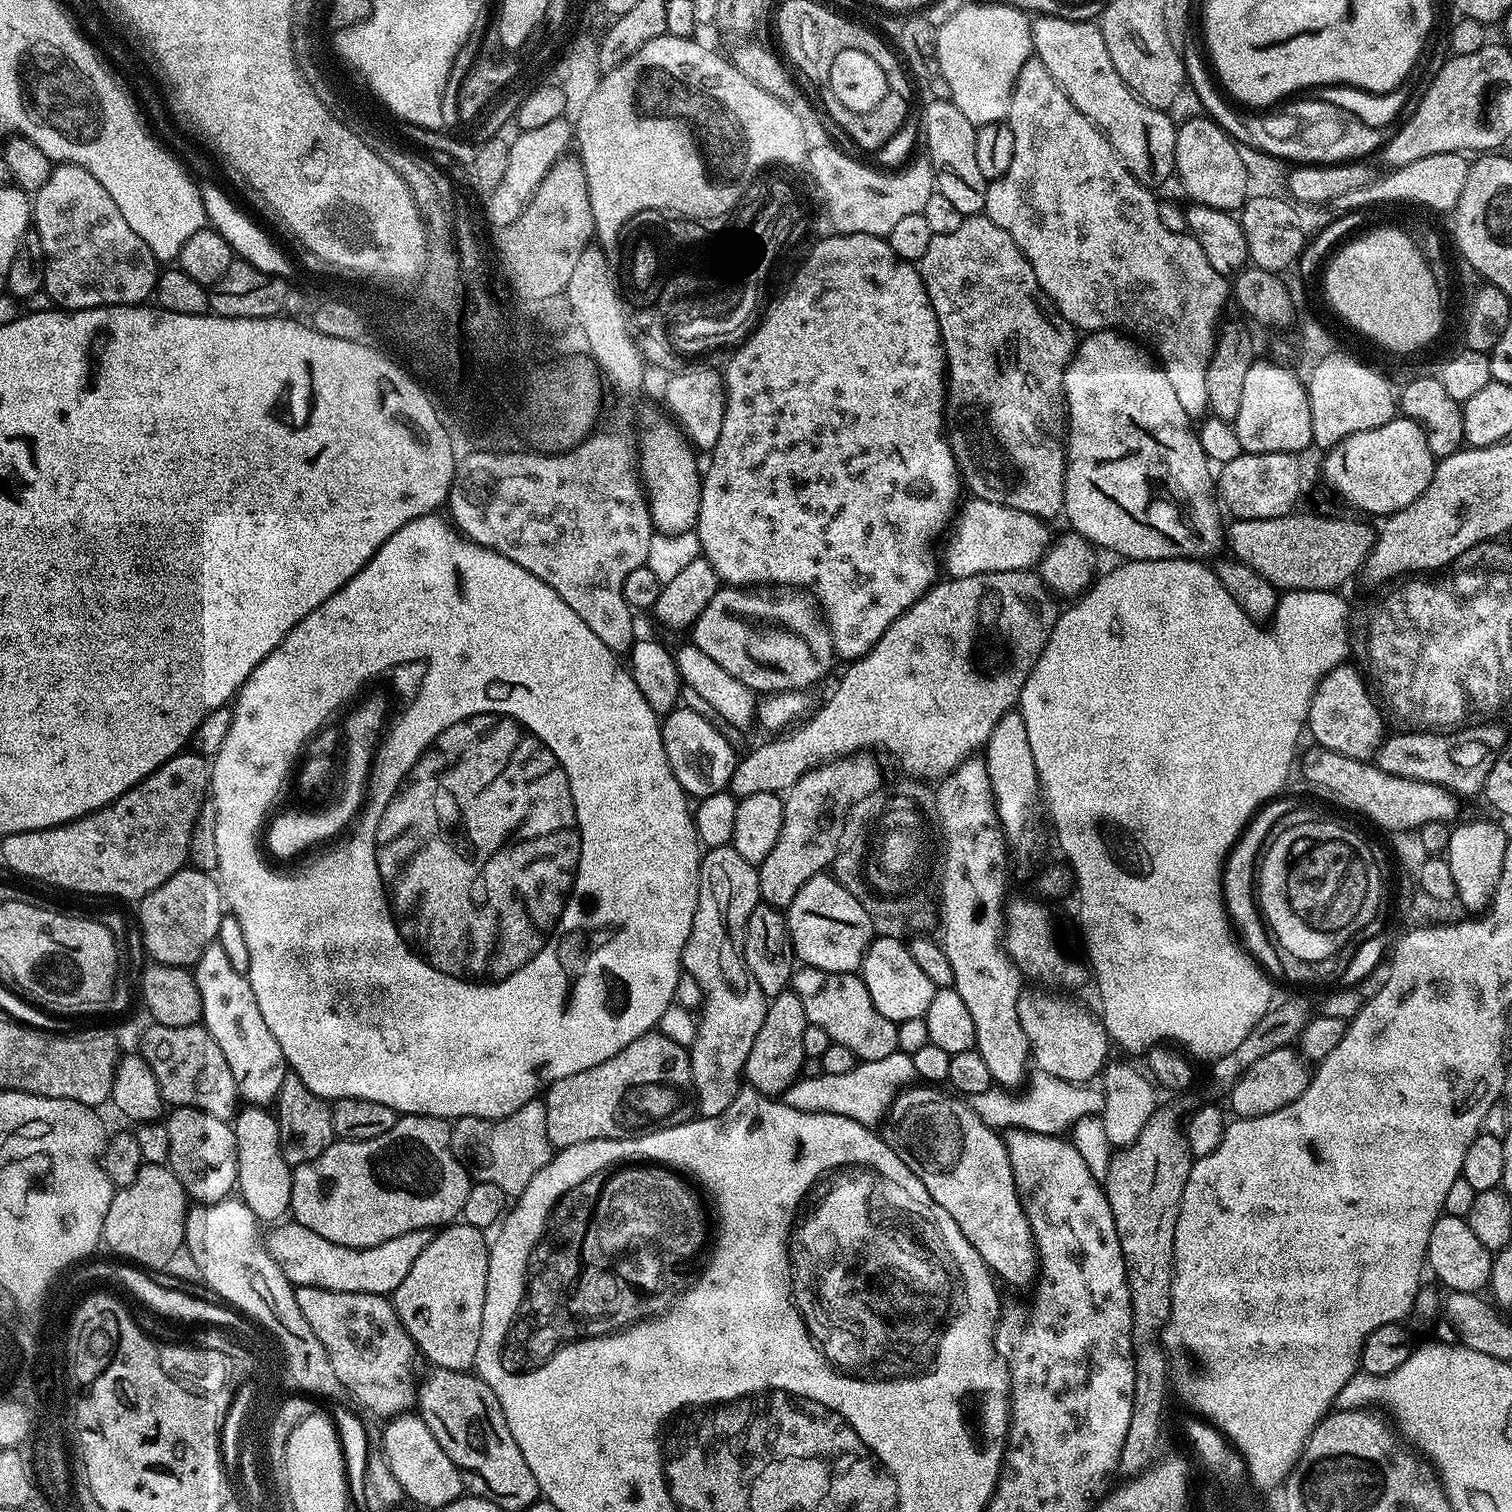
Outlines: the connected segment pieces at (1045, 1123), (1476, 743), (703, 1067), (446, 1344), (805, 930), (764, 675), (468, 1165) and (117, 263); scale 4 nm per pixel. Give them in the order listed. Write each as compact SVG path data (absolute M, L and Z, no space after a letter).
M1036 1070L1027 1077L1022 1096L1012 1096L1016 1094L1009 1094L994 1086L982 1094L971 1097L970 1103L973 1110L982 1118L982 1122L986 1122L986 1126L991 1128L997 1130L1025 1128L1028 1132L1060 1136L1067 1133L1081 1118L1101 1115L1105 1096L1101 1089L1090 1087L1092 1086L1070 1083L1052 1074Z
M1468 726L1463 730L1452 730L1445 734L1443 731L1414 731L1399 732L1389 735L1380 741L1380 747L1376 749L1374 763L1376 767L1381 768L1390 776L1397 776L1406 780L1416 780L1426 784L1437 784L1442 788L1447 788L1449 792L1457 797L1472 796L1483 793L1484 783L1490 774L1490 770L1496 761L1496 752L1480 752L1480 744L1496 744L1499 745L1505 739L1506 733L1503 727L1488 726L1492 728L1472 728L1476 726Z
M731 846L727 848L709 848L703 853L700 861L700 893L698 894L698 910L694 910L694 926L690 930L690 938L688 944L684 948L683 971L692 975L694 983L700 987L700 992L704 995L704 1017L701 1015L698 1020L696 1030L696 1041L690 1046L690 1055L692 1057L692 1087L694 1089L694 1108L696 1108L701 1117L720 1116L731 1108L732 1104L737 1100L742 1091L742 1077L744 1075L744 1067L746 1066L746 1058L750 1054L750 1050L754 1046L754 1038L758 1038L758 1030L762 1030L762 1018L766 1018L766 1010L768 1009L769 997L762 994L762 986L758 986L758 982L754 978L754 974L750 974L750 970L746 966L746 958L744 957L744 935L748 929L748 919L752 911L756 909L756 905L761 903L760 887L758 886L758 878L760 877L757 865L746 862L746 858L742 858L742 854L738 854L738 850L734 850Z
M453 1222L437 1231L433 1235L431 1242L426 1246L426 1250L422 1250L422 1254L414 1260L414 1266L410 1266L410 1274L406 1274L406 1278L402 1278L402 1282L397 1286L394 1293L394 1303L396 1306L396 1317L402 1322L402 1326L408 1332L408 1337L412 1339L416 1345L419 1355L425 1356L429 1361L429 1365L437 1368L449 1368L455 1372L467 1372L476 1363L476 1355L478 1354L478 1338L482 1334L482 1306L486 1302L486 1282L490 1275L490 1244L486 1239L485 1233L479 1228L470 1226L463 1222Z
M831 874L810 878L800 887L794 902L786 909L786 919L792 951L801 965L831 972L856 972L859 969L864 951L874 939L874 916L868 908L864 909L863 902L851 890Z
M722 586L714 598L710 598L706 610L691 625L690 631L691 643L696 644L698 650L714 658L726 674L734 674L738 682L756 694L811 689L811 684L818 683L831 670L834 661L832 629L822 615L817 597L800 586Z
M543 1099L526 1102L518 1110L497 1120L483 1120L481 1116L462 1116L450 1124L450 1146L458 1162L476 1182L494 1182L502 1186L509 1197L520 1195L530 1178L550 1162L554 1149L546 1134L546 1106Z
M60 162L51 169L47 182L34 193L32 218L34 236L36 232L42 253L42 292L56 303L53 305L57 309L77 312L83 308L101 308L111 304L144 304L147 296L149 299L155 293L158 275L156 256L146 242L130 230L126 218L122 218L122 210L114 206L114 198L106 194L102 182L98 182L94 174L82 170L82 166Z

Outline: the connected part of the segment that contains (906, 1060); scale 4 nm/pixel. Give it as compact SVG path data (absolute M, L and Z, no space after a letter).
M897 1050L886 1054L886 1058L857 1063L856 1068L847 1074L824 1074L818 1078L797 1078L782 1093L782 1103L794 1110L838 1114L859 1124L876 1126L883 1121L898 1089L911 1083L916 1077L911 1055Z

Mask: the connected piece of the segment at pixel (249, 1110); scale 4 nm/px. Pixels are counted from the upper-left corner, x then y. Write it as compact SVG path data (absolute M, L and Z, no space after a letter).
M244 1106L237 1111L231 1126L238 1154L236 1182L239 1199L250 1206L257 1221L279 1221L287 1217L292 1207L293 1165L286 1162L284 1151L280 1149L280 1127L275 1115L264 1106Z

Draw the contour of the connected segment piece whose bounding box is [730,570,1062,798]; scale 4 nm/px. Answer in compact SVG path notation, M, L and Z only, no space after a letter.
M1032 570L983 572L977 576L958 576L942 580L933 583L932 587L920 599L913 602L885 630L882 638L878 638L878 642L866 655L851 661L845 667L848 669L845 670L844 677L837 682L836 689L828 696L828 701L816 713L813 711L807 719L797 723L791 730L785 731L783 734L773 735L768 738L765 744L760 744L757 748L750 749L745 756L743 753L737 759L730 785L730 791L733 796L743 798L750 794L762 794L763 792L787 793L788 789L794 786L794 782L798 782L798 778L805 776L811 768L818 768L822 764L848 758L853 754L867 753L864 752L867 748L881 748L882 751L889 752L897 765L909 768L911 772L921 774L924 779L925 776L939 776L942 772L946 772L948 768L952 768L953 764L960 760L960 757L979 753L985 747L991 732L998 726L999 720L1019 705L1022 686L1026 686L1026 678L1031 674L1033 666L1038 662L1038 658L1054 630L1054 626L1059 622L1062 608L1061 605L1056 605L1058 603L1057 597L1053 595L1048 585Z

